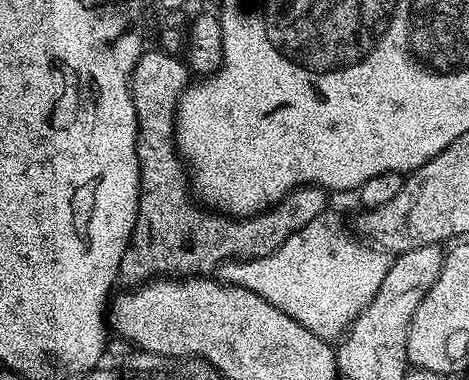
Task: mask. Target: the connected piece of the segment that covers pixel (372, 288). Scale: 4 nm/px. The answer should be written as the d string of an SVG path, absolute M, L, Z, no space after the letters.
M326 210L315 222L291 234L275 254L254 260L222 260L215 276L227 284L242 284L259 298L267 298L275 310L283 310L287 318L295 318L299 326L307 326L311 334L333 342L375 298L391 263L390 253L353 236L333 210Z

